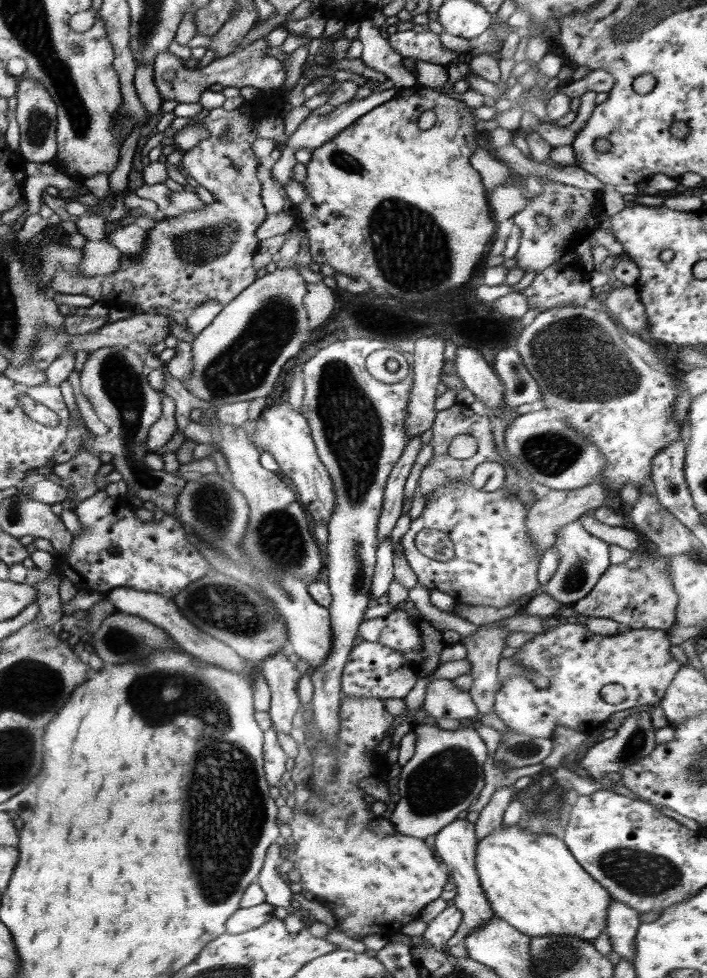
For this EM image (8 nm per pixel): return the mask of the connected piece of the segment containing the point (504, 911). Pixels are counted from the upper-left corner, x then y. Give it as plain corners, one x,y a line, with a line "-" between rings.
518,823
501,826
477,841
475,859
480,886
494,914
520,933
529,937
577,936
592,943
606,929
607,908
612,901
610,893
580,866
560,835
534,834

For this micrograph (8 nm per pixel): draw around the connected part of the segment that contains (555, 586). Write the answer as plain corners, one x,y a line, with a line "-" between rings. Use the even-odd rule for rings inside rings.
572,521
559,528
553,548
559,554
559,563
553,578
541,586
543,592
548,592
558,602
573,604
584,598
611,565
609,559
609,544
592,536
592,533
584,530
580,521

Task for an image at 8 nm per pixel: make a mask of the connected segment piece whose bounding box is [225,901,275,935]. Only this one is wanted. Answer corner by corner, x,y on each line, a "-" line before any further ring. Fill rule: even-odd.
266,901
258,904
258,906
239,908
226,920
226,933
233,935
242,934
264,925
266,920
270,920
275,916
274,908
273,904
268,904

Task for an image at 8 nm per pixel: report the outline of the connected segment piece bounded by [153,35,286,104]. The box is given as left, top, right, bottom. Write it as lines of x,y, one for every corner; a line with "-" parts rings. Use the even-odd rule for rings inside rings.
262,36
252,42
244,49
230,53
222,58
214,59
209,65
199,69
189,69
184,65
184,61
176,57
173,53
161,52
153,60
154,84
158,89
159,95
163,101
176,100
192,104
199,102
201,94
210,88
212,84
221,84
223,87
234,86
242,88
243,86
253,86
260,91
277,92
283,86
286,78
286,69
284,65
273,56
268,56
266,48
269,47
267,37

